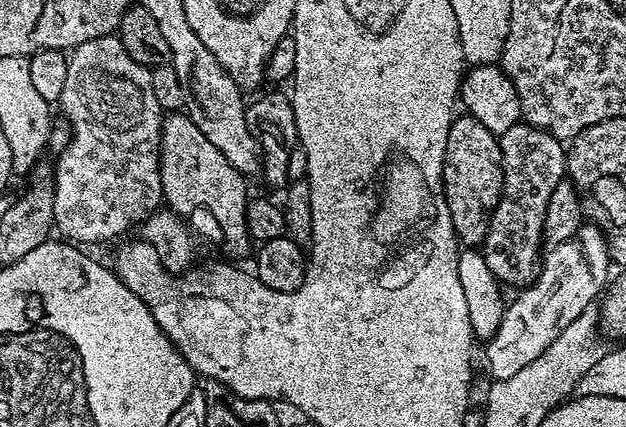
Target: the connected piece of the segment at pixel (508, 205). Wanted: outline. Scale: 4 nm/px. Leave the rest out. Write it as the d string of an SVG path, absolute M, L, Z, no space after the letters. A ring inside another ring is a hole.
M524 121L507 129L499 141L503 153L504 188L489 219L482 255L498 282L524 289L532 286L538 277L545 211L555 187L566 178L567 151L553 135Z

